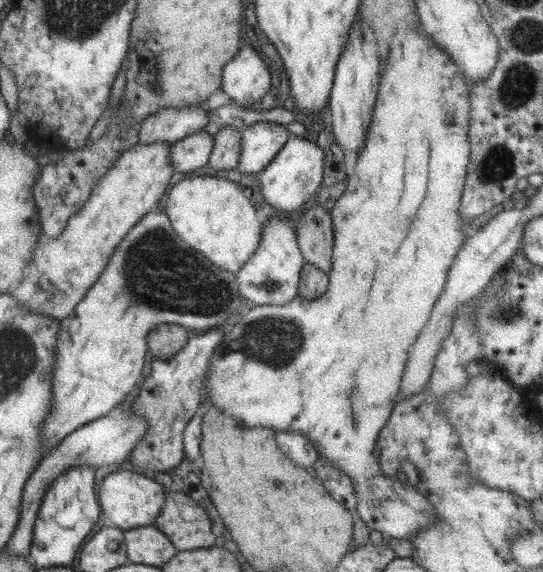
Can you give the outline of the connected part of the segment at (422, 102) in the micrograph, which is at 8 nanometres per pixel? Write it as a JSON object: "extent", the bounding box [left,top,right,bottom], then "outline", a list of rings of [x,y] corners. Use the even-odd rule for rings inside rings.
{"extent":[202,21,470,539],"outline":[[[398,21],[393,24],[393,30],[391,34],[391,39],[387,42],[387,57],[385,61],[379,65],[379,81],[376,89],[376,98],[373,104],[373,109],[371,112],[371,117],[369,118],[369,123],[367,126],[367,133],[364,135],[363,143],[361,147],[357,150],[355,154],[355,164],[352,166],[352,174],[350,174],[347,179],[347,185],[345,186],[343,194],[340,195],[340,198],[334,202],[332,210],[330,210],[329,216],[331,217],[332,229],[333,229],[333,245],[332,245],[332,268],[327,272],[328,286],[324,293],[322,293],[318,298],[305,299],[302,298],[299,294],[292,298],[291,301],[285,302],[284,304],[265,304],[265,305],[253,305],[246,313],[243,313],[240,316],[238,323],[232,325],[232,330],[227,330],[223,336],[220,344],[214,349],[212,356],[209,358],[209,366],[207,367],[207,372],[205,375],[205,382],[203,382],[202,393],[208,395],[211,398],[211,401],[223,411],[226,411],[229,415],[232,415],[237,421],[240,421],[246,426],[270,426],[274,430],[288,430],[292,432],[297,432],[300,434],[305,434],[308,437],[308,440],[313,444],[315,451],[318,455],[325,456],[336,470],[340,470],[342,474],[348,475],[353,482],[354,490],[357,494],[357,508],[354,510],[357,513],[357,517],[368,527],[368,530],[378,530],[383,536],[388,536],[392,538],[405,539],[408,535],[413,535],[416,531],[422,530],[424,527],[429,527],[434,521],[436,513],[434,512],[433,506],[427,502],[427,498],[416,492],[416,489],[409,483],[400,483],[398,479],[390,478],[389,476],[384,476],[380,473],[378,469],[377,458],[372,457],[372,449],[377,447],[376,437],[378,431],[381,429],[381,426],[384,426],[386,419],[389,417],[390,411],[394,406],[395,401],[397,400],[399,386],[401,383],[401,376],[405,369],[405,364],[407,361],[407,355],[409,354],[409,349],[416,340],[416,337],[420,335],[420,332],[426,327],[428,322],[431,310],[433,309],[433,304],[437,301],[441,290],[446,282],[446,277],[448,274],[448,269],[452,265],[452,261],[456,257],[457,250],[460,250],[462,246],[466,227],[460,222],[460,216],[458,216],[458,208],[462,193],[462,188],[465,183],[465,178],[467,175],[467,164],[469,163],[469,154],[470,154],[470,143],[468,134],[469,127],[469,96],[468,91],[469,87],[464,75],[460,72],[460,69],[457,67],[457,64],[448,56],[448,53],[445,53],[443,48],[440,48],[436,42],[434,42],[426,34],[419,33],[414,29],[409,27],[409,24],[404,21]],[[360,402],[360,410],[354,408],[354,404]]]}

